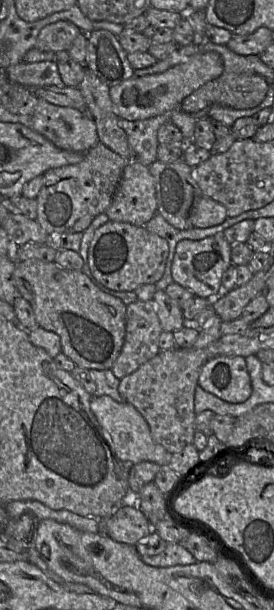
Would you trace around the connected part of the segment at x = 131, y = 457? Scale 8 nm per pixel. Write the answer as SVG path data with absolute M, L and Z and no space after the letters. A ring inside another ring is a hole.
M102 395L91 398L90 408L103 429L110 450L119 460L131 465L142 461L154 462L159 466L169 463L171 454L154 441L148 423L134 406Z

